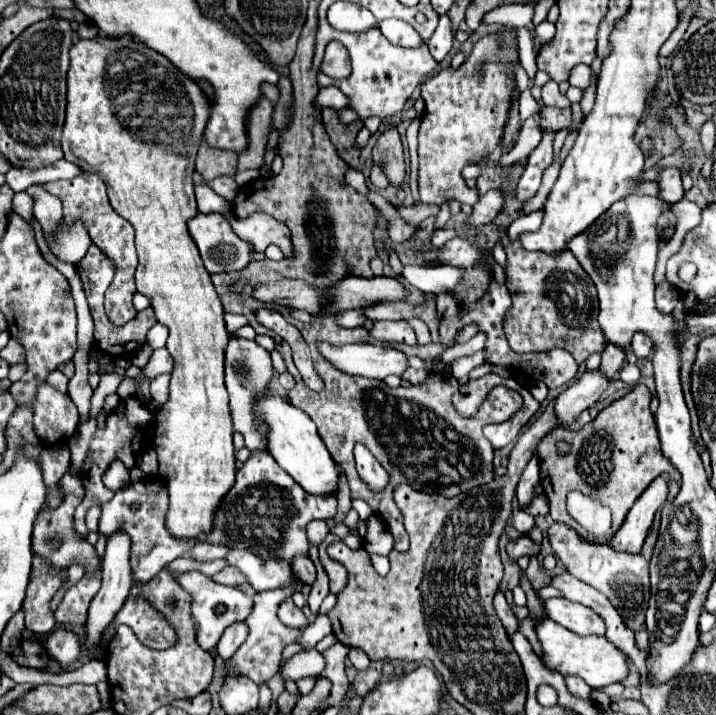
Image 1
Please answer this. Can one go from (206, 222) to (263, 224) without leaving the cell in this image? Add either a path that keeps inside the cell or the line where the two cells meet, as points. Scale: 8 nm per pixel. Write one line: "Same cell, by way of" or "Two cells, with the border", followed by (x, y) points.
Two cells, with the border (229, 220), (230, 225), (234, 230), (234, 233), (237, 233), (238, 237), (241, 237), (244, 241), (249, 242), (249, 244), (253, 246), (254, 251)

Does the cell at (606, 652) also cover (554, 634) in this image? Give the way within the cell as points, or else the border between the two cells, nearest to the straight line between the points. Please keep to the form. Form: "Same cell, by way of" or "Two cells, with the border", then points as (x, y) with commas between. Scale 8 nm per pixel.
Same cell, by way of (580, 649)

